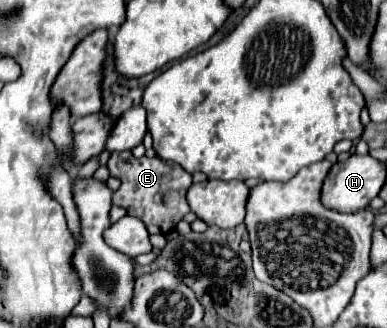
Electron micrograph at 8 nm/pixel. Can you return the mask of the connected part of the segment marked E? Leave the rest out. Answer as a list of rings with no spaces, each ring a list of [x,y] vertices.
[[[129,150],[113,152],[107,166],[109,166],[111,176],[121,180],[121,188],[115,192],[113,204],[123,206],[129,212],[129,216],[143,220],[151,234],[171,232],[189,212],[185,194],[191,186],[191,174],[185,172],[181,166],[173,162],[165,162],[157,156],[155,158],[147,158],[147,156],[135,158]]]

